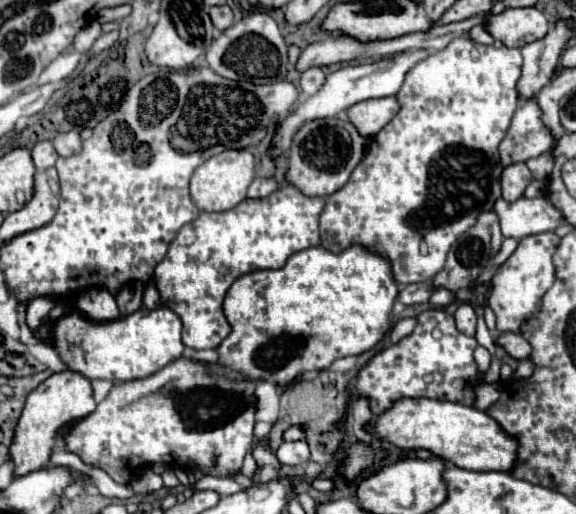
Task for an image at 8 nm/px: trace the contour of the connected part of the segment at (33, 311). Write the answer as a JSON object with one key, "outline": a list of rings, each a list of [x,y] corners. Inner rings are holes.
{"outline":[[[37,297],[33,301],[27,303],[27,311],[25,311],[25,321],[29,325],[31,331],[39,329],[39,325],[43,323],[43,319],[49,315],[49,311],[57,305],[55,297]]]}

